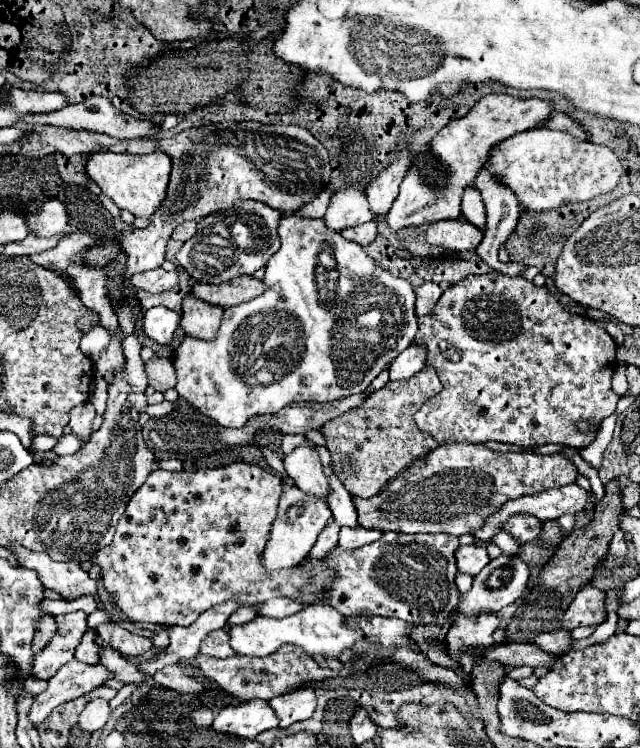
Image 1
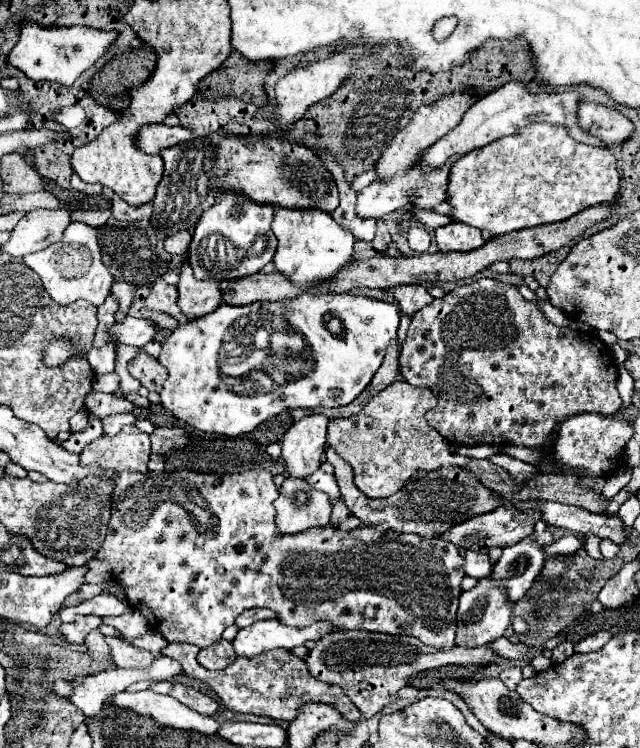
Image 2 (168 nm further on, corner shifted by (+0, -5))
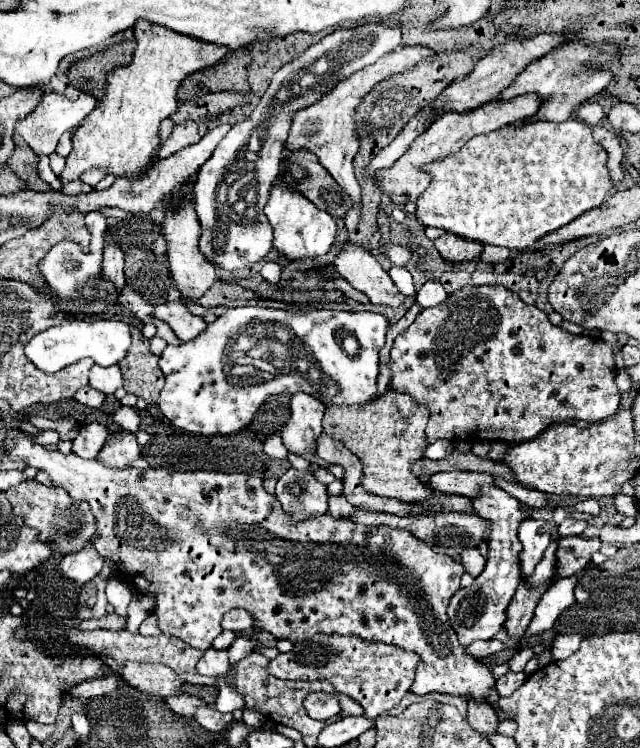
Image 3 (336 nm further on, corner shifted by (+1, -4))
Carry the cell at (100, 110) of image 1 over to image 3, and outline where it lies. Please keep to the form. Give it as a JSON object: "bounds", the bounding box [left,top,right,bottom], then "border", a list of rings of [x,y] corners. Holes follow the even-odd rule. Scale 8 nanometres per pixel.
{"bounds":[159,122,201,158],"border":[[[185,122],[185,124],[177,124],[171,132],[171,136],[163,142],[163,146],[159,148],[159,158],[163,156],[171,156],[175,152],[179,152],[179,148],[187,148],[195,142],[199,142],[201,136],[199,136],[199,130],[197,130],[197,124],[195,122]]]}

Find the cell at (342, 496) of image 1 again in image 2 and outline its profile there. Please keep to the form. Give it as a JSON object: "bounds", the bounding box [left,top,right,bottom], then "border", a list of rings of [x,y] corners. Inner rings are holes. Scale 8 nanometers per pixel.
{"bounds":[306,469,340,501],"border":[[[318,469],[318,471],[314,471],[312,475],[308,475],[308,477],[306,477],[306,481],[308,481],[314,489],[328,493],[328,495],[330,495],[330,501],[334,501],[334,499],[340,495],[334,475],[328,475],[328,473],[320,471],[320,469]]]}

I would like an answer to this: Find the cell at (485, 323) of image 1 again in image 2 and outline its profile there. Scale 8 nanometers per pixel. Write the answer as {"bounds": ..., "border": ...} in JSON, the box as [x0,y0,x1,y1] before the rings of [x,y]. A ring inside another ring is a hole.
{"bounds":[398,279,622,449],"border":[[[478,279],[470,285],[464,287],[456,287],[454,291],[446,293],[442,299],[434,299],[430,305],[422,307],[420,311],[416,311],[412,315],[410,327],[408,327],[408,335],[406,341],[402,343],[402,351],[400,351],[400,359],[398,359],[398,369],[400,375],[406,383],[414,385],[414,387],[426,387],[430,389],[436,397],[438,397],[438,405],[428,411],[428,425],[432,429],[436,429],[448,443],[452,445],[522,445],[522,447],[534,447],[534,449],[542,449],[552,441],[554,435],[554,427],[558,423],[562,423],[564,419],[578,415],[578,413],[600,413],[600,415],[616,415],[622,407],[622,399],[618,395],[616,389],[616,379],[618,379],[618,369],[614,363],[614,371],[612,371],[612,355],[608,345],[604,345],[600,339],[592,337],[592,339],[582,339],[578,331],[572,331],[570,327],[556,327],[552,321],[548,321],[544,317],[544,313],[530,301],[524,301],[524,297],[520,295],[520,291],[510,285],[510,283],[502,283],[496,279]]]}

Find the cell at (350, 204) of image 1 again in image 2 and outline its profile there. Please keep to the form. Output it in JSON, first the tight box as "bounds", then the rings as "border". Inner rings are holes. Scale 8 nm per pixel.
{"bounds":[356,155,460,219],"border":[[[460,155],[450,157],[442,167],[434,169],[434,171],[422,171],[420,169],[420,161],[416,161],[410,169],[392,175],[386,181],[374,181],[372,185],[364,187],[358,193],[358,203],[356,203],[356,211],[360,213],[360,217],[374,217],[380,219],[382,215],[396,211],[396,209],[406,209],[408,205],[414,205],[418,209],[430,209],[436,207],[438,203],[444,201],[444,193],[448,189],[448,167],[452,165],[452,161],[456,161]]]}

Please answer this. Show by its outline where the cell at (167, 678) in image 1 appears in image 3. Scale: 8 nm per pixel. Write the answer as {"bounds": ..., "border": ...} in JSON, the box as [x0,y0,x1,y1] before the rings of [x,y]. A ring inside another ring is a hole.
{"bounds":[195,704,233,732],"border":[[[205,704],[205,706],[199,706],[197,712],[195,712],[195,720],[207,728],[209,732],[223,732],[231,722],[233,722],[233,716],[231,714],[223,714],[219,710],[215,710],[213,706]]]}

